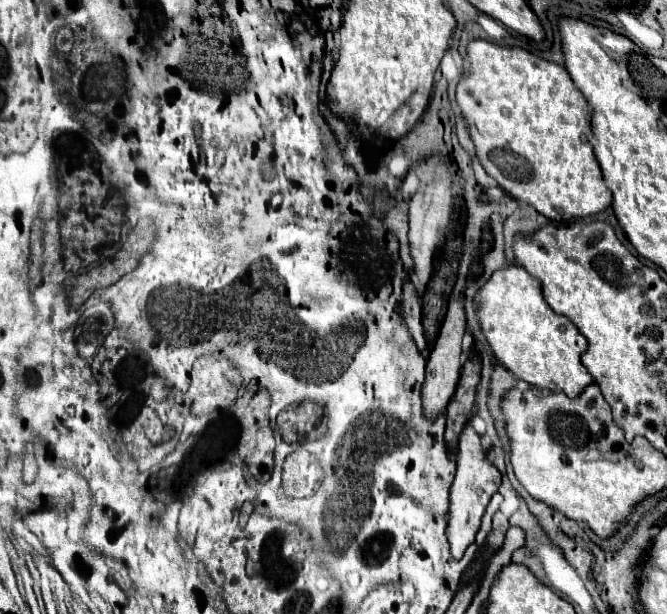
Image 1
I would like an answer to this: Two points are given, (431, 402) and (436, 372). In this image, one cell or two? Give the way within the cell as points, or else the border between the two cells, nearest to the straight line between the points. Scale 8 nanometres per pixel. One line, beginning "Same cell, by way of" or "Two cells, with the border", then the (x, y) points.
Same cell, by way of (434, 387)

